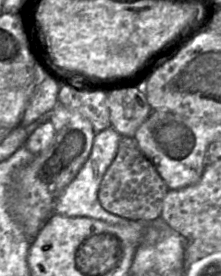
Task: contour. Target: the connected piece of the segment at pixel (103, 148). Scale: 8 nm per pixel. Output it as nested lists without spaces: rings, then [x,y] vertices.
[[[111,127],[95,134],[88,159],[73,181],[64,189],[60,195],[54,208],[54,214],[68,217],[88,217],[101,220],[112,225],[124,225],[136,222],[106,211],[101,206],[98,199],[100,183],[106,170],[111,165],[116,156],[120,138],[121,135]]]

